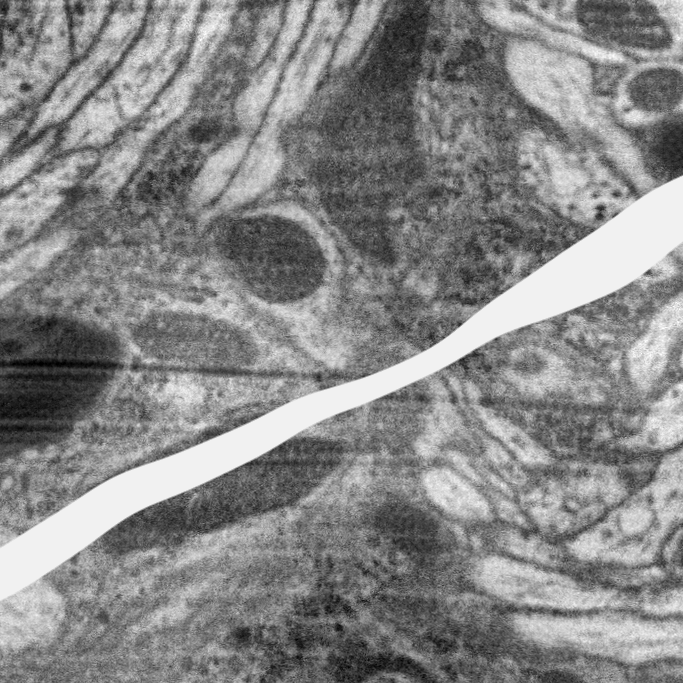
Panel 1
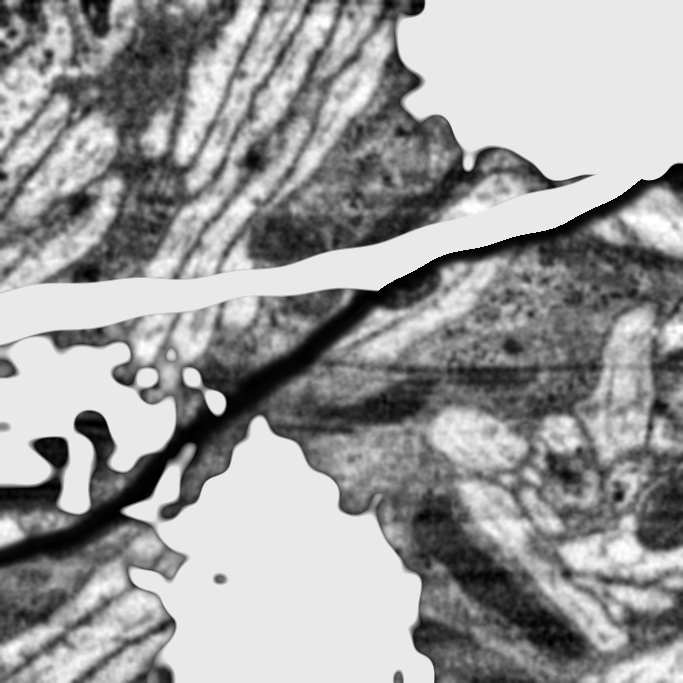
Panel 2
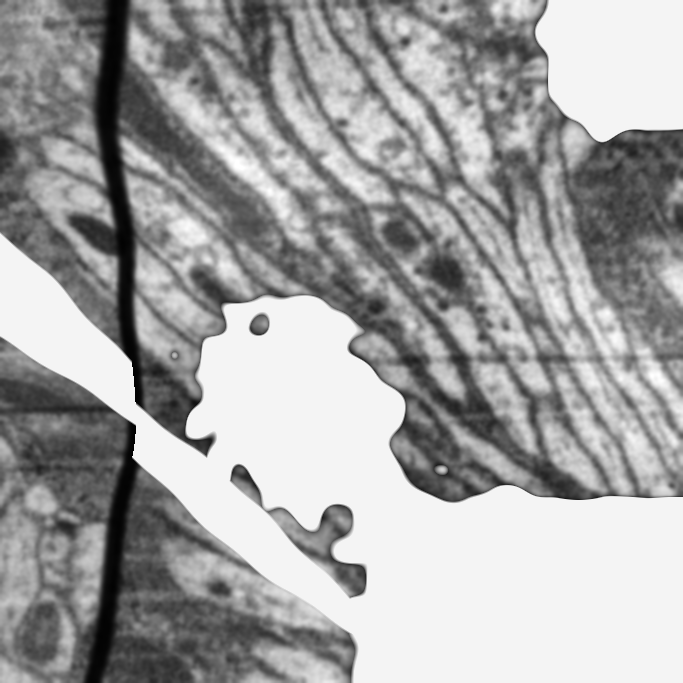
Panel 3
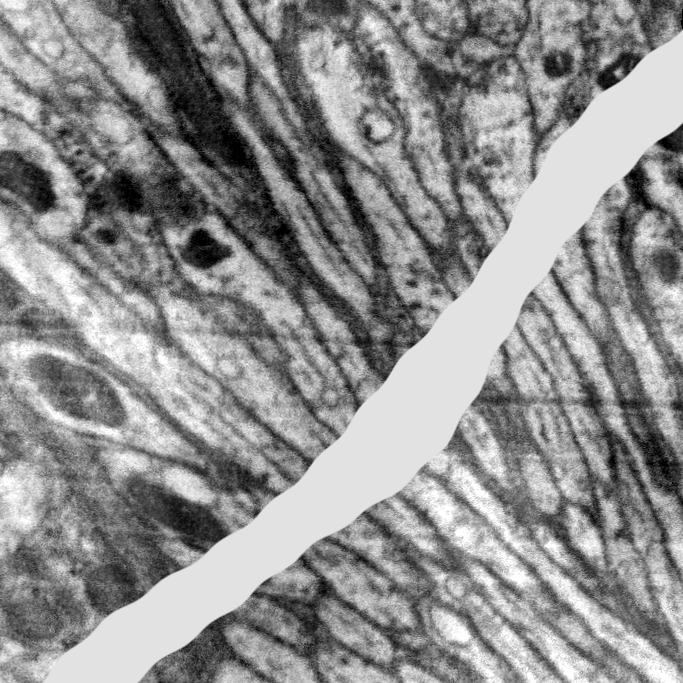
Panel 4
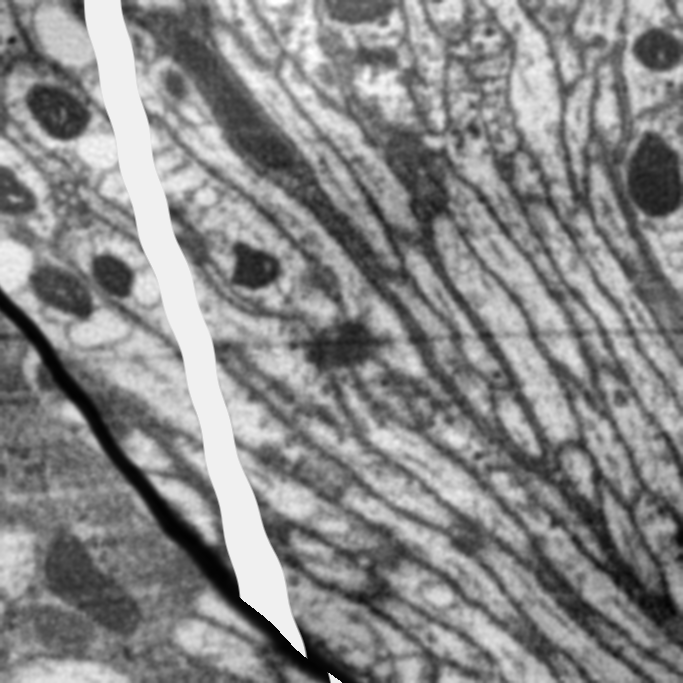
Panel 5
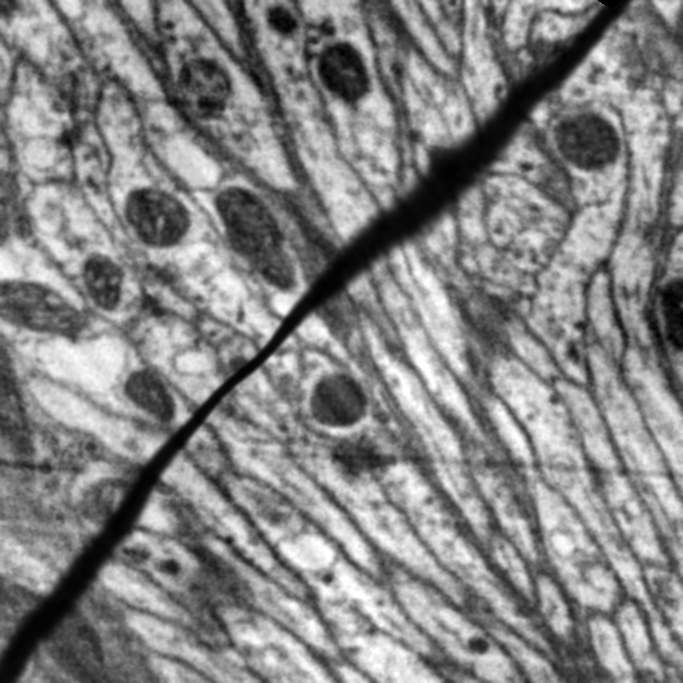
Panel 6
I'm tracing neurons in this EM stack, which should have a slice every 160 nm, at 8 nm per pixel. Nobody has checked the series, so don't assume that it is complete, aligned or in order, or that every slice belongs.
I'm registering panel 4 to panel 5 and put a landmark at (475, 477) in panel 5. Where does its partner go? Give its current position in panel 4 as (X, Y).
(459, 532)

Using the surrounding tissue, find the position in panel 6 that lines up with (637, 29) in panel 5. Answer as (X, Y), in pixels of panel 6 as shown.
(673, 165)

